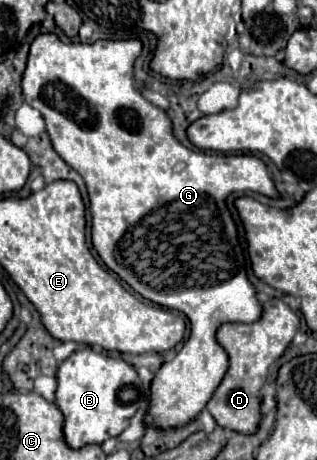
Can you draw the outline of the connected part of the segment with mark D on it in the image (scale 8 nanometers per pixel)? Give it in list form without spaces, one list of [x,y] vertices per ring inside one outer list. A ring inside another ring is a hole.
[[[268,299],[262,303],[262,317],[254,323],[224,323],[216,331],[218,343],[226,349],[230,367],[208,401],[208,411],[216,419],[216,423],[224,429],[232,429],[238,433],[254,433],[260,421],[260,387],[266,381],[268,369],[274,361],[280,359],[294,333],[298,331],[300,319],[298,315],[282,301]],[[222,333],[222,335],[220,335]],[[236,361],[236,363],[234,363]],[[234,367],[234,369],[232,369]]]

